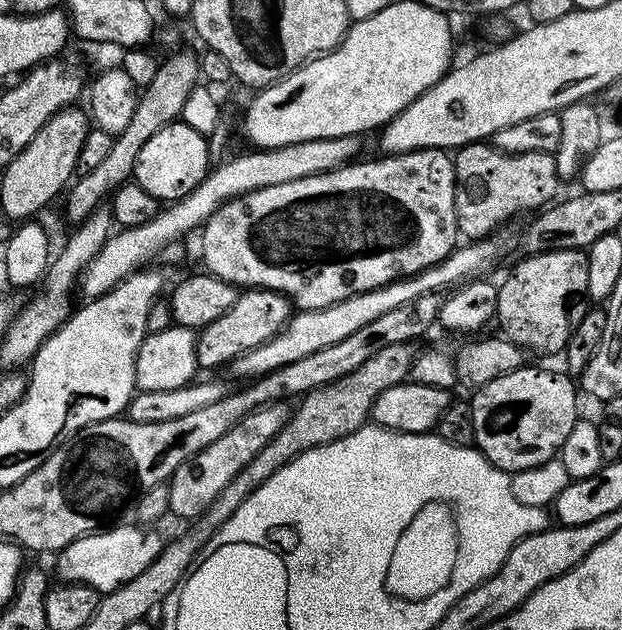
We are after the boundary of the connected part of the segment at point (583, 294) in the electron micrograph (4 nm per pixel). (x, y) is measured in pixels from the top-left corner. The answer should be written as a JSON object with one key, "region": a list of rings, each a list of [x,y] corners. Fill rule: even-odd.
{"region":[[[545,250],[543,254],[523,257],[523,262],[518,262],[514,266],[514,271],[507,276],[498,286],[498,312],[496,315],[497,325],[502,325],[501,333],[512,344],[516,344],[527,355],[530,354],[558,354],[565,351],[568,340],[572,336],[574,329],[580,324],[588,309],[588,260],[586,250]]]}

